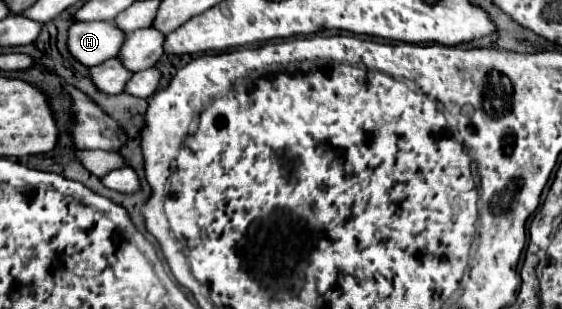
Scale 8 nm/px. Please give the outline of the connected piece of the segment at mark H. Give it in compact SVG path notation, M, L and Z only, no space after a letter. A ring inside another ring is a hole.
M76 22L68 28L66 48L78 64L98 66L118 54L124 38L112 22Z

